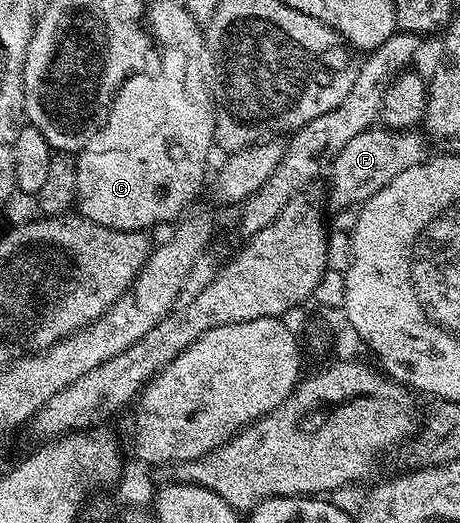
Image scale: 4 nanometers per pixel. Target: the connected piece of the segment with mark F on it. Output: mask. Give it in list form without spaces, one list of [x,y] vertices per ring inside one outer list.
[[[374,125],[359,133],[359,137],[351,137],[351,141],[347,141],[341,152],[331,159],[333,168],[329,171],[330,205],[356,208],[375,193],[379,193],[379,189],[383,189],[395,177],[399,177],[399,173],[426,162],[431,152],[424,138],[426,136],[417,129],[390,131],[384,125]]]

